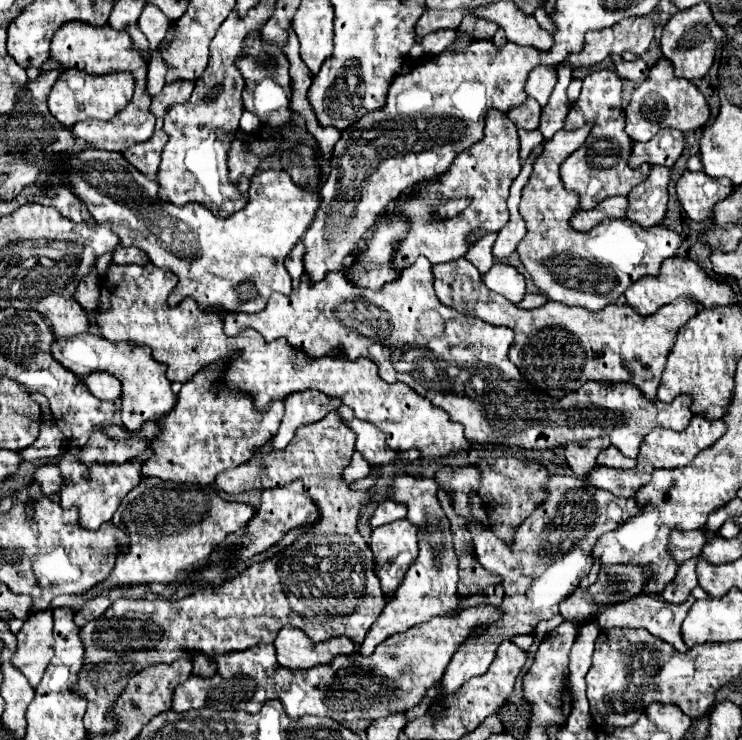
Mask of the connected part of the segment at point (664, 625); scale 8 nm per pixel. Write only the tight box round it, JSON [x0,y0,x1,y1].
[594,596,694,652]

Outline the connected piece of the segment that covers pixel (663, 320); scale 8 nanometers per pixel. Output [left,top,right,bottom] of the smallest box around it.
[432,256,698,400]

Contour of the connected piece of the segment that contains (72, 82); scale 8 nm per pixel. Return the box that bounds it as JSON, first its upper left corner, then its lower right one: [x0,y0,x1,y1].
[48,70,134,128]

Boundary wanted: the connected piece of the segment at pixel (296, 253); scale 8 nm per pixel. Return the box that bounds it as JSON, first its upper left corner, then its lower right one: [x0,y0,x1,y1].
[286,240,304,288]

